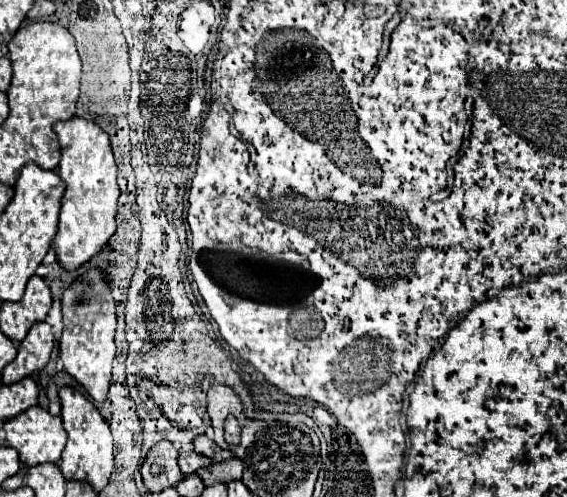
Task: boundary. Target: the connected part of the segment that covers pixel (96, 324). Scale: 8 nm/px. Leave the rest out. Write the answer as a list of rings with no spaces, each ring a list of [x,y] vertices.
[[[89,270],[81,280],[65,290],[63,306],[63,334],[59,340],[61,362],[95,402],[105,402],[111,384],[111,362],[115,358],[115,300],[101,270]]]

